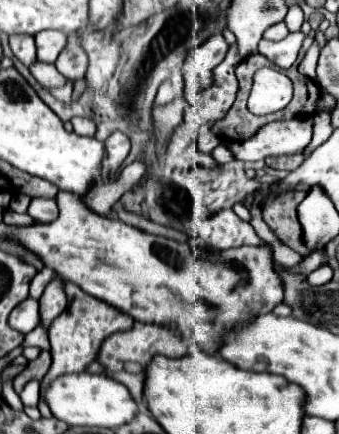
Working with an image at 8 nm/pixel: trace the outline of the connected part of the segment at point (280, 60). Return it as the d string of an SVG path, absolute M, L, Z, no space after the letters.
M301 31L291 33L287 39L283 39L279 43L261 39L259 41L259 53L269 57L279 69L289 69L297 61L297 53L301 49L303 39L305 39L305 33L301 33Z

